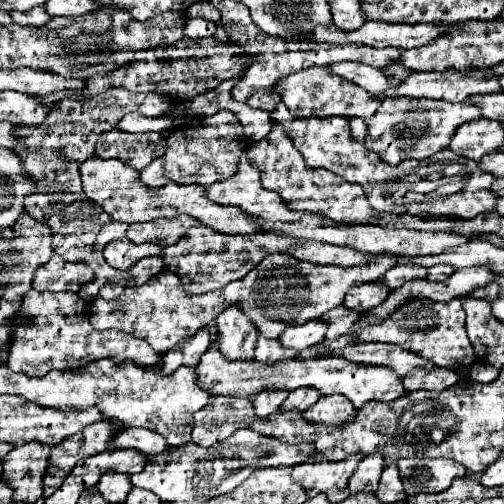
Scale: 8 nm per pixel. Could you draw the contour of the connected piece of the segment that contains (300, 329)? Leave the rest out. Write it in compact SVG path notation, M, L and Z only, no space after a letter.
M313 318L305 324L289 326L289 330L285 330L281 334L281 342L285 342L285 346L289 346L289 348L303 350L303 348L309 348L309 346L321 342L325 338L327 328L329 328L329 322L325 322L323 318Z

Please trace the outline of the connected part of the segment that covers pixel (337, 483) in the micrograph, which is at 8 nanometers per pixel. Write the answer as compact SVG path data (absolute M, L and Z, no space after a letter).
M313 454L307 462L293 466L293 480L305 486L309 496L325 492L331 502L341 502L349 496L347 480L361 464L361 460L363 454L353 454L339 462L325 460L321 454Z

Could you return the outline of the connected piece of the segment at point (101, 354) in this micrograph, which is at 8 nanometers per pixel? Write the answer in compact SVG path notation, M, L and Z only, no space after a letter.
M31 288L25 294L20 311L22 314L33 314L35 324L25 330L19 330L11 342L7 366L13 372L41 376L55 368L81 368L101 358L113 358L117 364L131 360L137 366L155 366L159 362L155 350L139 338L121 334L119 330L93 330L93 326L89 324L91 305L85 304L75 292L37 292Z

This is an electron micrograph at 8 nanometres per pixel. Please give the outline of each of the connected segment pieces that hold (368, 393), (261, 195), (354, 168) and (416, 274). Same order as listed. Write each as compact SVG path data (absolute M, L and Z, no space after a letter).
M217 338L211 342L209 350L203 354L201 362L197 364L197 384L217 396L255 396L261 390L277 388L277 390L295 390L301 386L313 386L321 394L345 394L355 408L361 408L369 400L389 402L405 394L401 376L387 366L373 366L373 364L357 364L345 358L315 358L315 360L283 360L275 364L265 364L257 360L229 360L217 348Z
M243 152L241 158L239 158L239 164L237 164L237 172L227 178L227 180L221 180L217 184L213 184L211 188L207 188L207 196L211 202L215 204L225 204L225 206L239 206L243 208L245 212L249 214L257 214L265 220L281 220L281 222L297 222L301 220L301 216L305 216L307 212L301 212L301 210L291 210L277 192L273 190L267 190L263 188L261 184L261 178L259 178L259 170L255 166L249 164L247 160L247 154Z
M283 102L271 112L271 118L285 122L285 130L293 138L297 150L301 150L305 164L311 168L327 168L341 174L349 182L357 182L365 188L365 196L377 212L389 214L411 214L419 218L475 218L479 214L491 214L497 206L497 194L493 194L491 184L497 180L491 172L479 168L479 162L457 162L457 154L449 148L441 154L425 160L405 160L397 166L387 164L375 152L367 150L363 144L349 138L349 122L339 116L329 118L293 118Z
M407 262L407 264L397 264L391 270L387 270L387 274L381 278L381 282L385 282L391 290L395 290L397 286L401 286L407 280L425 278L425 276L427 276L427 266Z

